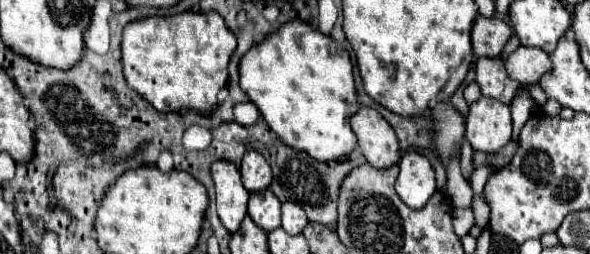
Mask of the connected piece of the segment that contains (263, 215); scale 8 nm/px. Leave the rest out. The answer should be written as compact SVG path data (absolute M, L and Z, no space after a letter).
M260 190L250 194L248 216L266 232L280 226L280 200L272 190Z

